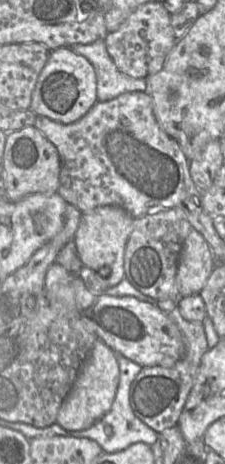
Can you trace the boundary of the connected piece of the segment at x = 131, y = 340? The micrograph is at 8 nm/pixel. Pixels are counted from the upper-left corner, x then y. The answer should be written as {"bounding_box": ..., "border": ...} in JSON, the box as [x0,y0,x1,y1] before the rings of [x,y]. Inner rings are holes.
{"bounding_box":[44,262,183,367],"border":[[[54,262],[47,270],[44,288],[57,290],[60,286],[71,286],[74,289],[76,307],[85,328],[115,353],[122,354],[141,367],[172,367],[183,356],[182,334],[168,313],[160,310],[157,304],[141,301],[133,296],[93,294],[77,274],[72,274]]]}

